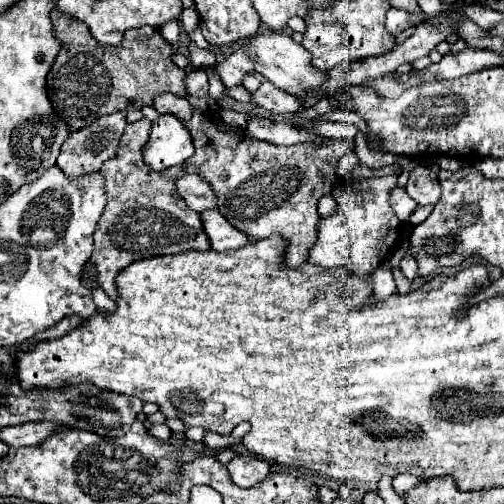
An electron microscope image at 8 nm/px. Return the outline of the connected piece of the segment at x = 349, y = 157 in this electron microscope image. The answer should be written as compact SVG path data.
M348 151L340 161L338 161L338 167L336 167L336 173L338 177L346 177L355 167L360 166L360 162L354 151Z

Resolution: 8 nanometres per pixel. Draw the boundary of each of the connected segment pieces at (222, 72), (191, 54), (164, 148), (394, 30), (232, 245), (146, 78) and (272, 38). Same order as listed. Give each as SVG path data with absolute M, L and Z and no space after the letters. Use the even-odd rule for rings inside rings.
M238 49L236 55L230 55L224 61L216 63L216 71L226 87L236 87L242 85L244 75L254 73L254 61L248 57L246 49Z
M190 41L190 45L188 45L188 59L194 67L208 67L208 65L216 63L216 55L208 49L196 47L194 41Z
M172 113L160 115L152 123L150 141L146 143L142 155L154 171L164 171L190 159L194 155L194 145L192 135L186 129L186 121Z
M390 9L388 11L388 15L386 15L386 31L390 33L390 35L398 35L398 33L402 33L408 25L418 25L420 21L424 21L426 19L426 15L420 11L420 13L416 13L416 15L412 15L412 13L406 13L406 11L402 11L402 9Z
M208 209L202 213L202 221L206 225L206 235L210 237L210 245L214 251L230 251L230 249L240 249L252 239L246 233L240 233L222 217L220 211Z
M58 9L50 11L50 19L54 25L54 35L62 41L62 47L54 59L54 65L46 77L48 87L48 99L54 107L54 111L68 123L70 129L82 129L96 121L102 115L110 115L114 111L132 111L140 109L142 105L152 105L154 97L162 93L176 93L184 95L186 89L186 73L174 65L172 61L172 45L162 37L162 33L154 27L144 29L128 29L124 33L122 43L118 45L100 45L88 31L86 23L78 21L76 17L70 17Z
M262 33L254 39L250 39L246 47L250 51L250 57L256 61L256 71L262 73L268 81L272 81L274 85L278 85L280 89L284 89L290 95L304 97L306 93L318 91L330 77L328 71L314 69L314 65L310 61L310 57L312 57L310 51L306 51L300 43L296 43L288 33Z

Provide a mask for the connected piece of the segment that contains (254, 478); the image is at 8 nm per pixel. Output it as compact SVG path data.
M238 455L228 463L228 473L238 487L254 487L270 477L270 463L256 455Z

